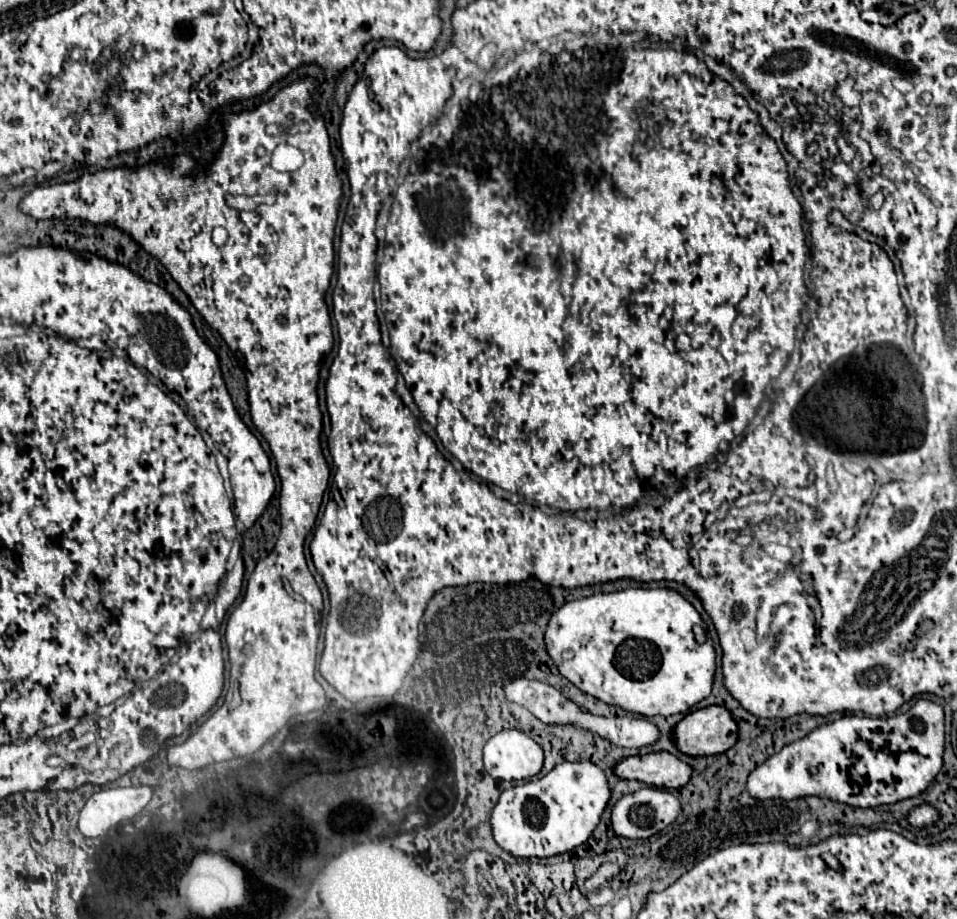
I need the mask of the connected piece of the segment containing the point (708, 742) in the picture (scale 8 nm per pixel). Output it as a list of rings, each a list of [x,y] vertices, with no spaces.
[[[709,706],[687,714],[673,736],[685,754],[711,756],[727,752],[737,742],[739,728],[725,706]]]

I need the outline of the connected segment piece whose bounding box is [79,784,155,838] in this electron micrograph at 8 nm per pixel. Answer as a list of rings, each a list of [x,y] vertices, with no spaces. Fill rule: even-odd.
[[[129,786],[129,788],[107,788],[95,792],[81,810],[79,830],[83,836],[97,838],[107,834],[109,828],[123,820],[137,816],[153,798],[153,786]]]

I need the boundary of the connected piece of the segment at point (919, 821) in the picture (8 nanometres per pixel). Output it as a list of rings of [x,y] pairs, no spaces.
[[[921,804],[921,806],[917,806],[917,808],[913,808],[909,812],[909,822],[913,826],[927,826],[927,824],[937,822],[937,818],[939,818],[937,810],[931,808],[931,806],[927,806],[927,804]]]

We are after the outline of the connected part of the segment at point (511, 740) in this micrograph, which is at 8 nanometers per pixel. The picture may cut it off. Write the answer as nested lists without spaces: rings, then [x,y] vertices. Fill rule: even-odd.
[[[501,730],[483,748],[485,772],[497,780],[529,780],[543,768],[543,750],[521,730]]]

